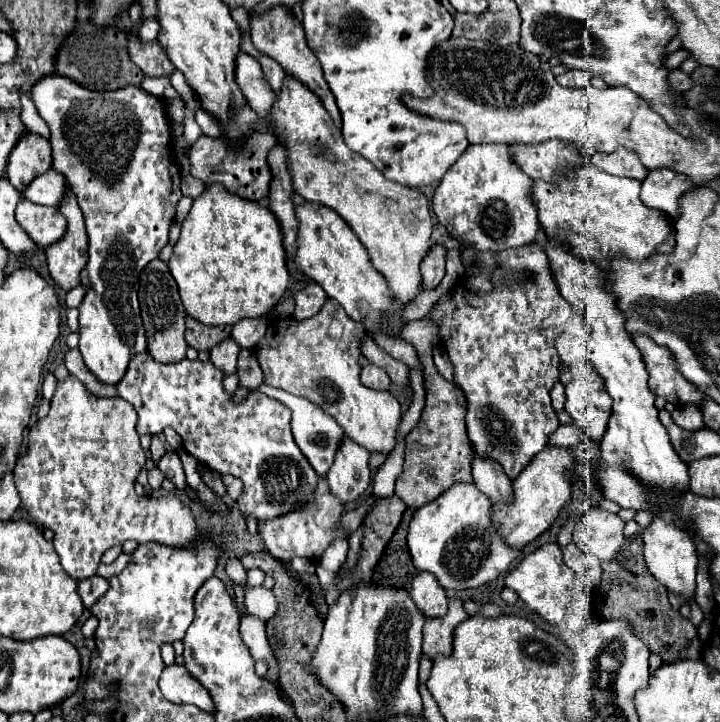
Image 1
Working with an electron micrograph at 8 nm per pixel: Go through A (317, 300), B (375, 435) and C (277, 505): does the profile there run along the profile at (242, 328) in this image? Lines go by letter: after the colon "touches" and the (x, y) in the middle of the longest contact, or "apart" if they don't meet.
A: apart
B: touches (263, 336)
C: apart

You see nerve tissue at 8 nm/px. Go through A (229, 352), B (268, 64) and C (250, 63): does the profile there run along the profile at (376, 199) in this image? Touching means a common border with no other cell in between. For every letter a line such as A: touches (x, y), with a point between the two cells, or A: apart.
A: apart
B: touches (281, 84)
C: touches (272, 107)

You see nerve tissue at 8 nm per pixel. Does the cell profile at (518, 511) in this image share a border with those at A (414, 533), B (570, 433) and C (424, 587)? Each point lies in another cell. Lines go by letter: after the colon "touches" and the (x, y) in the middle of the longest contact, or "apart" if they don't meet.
A: touches (497, 534)
B: touches (558, 447)
C: apart

